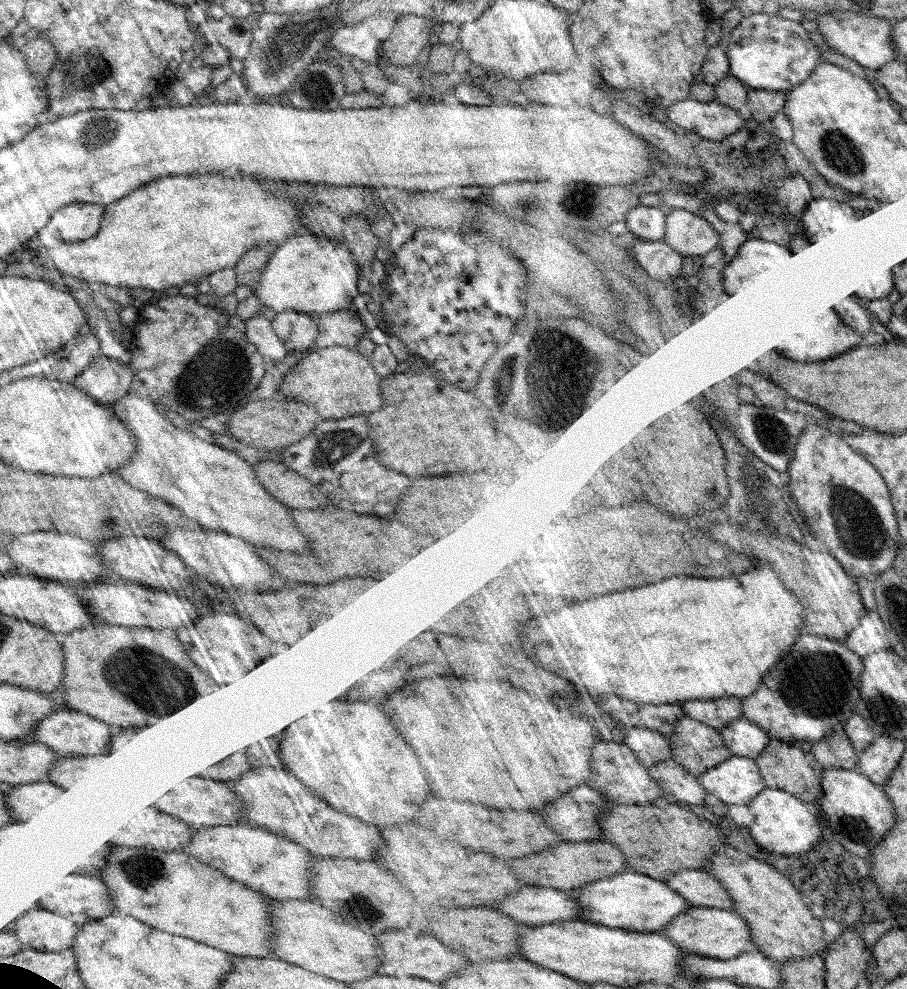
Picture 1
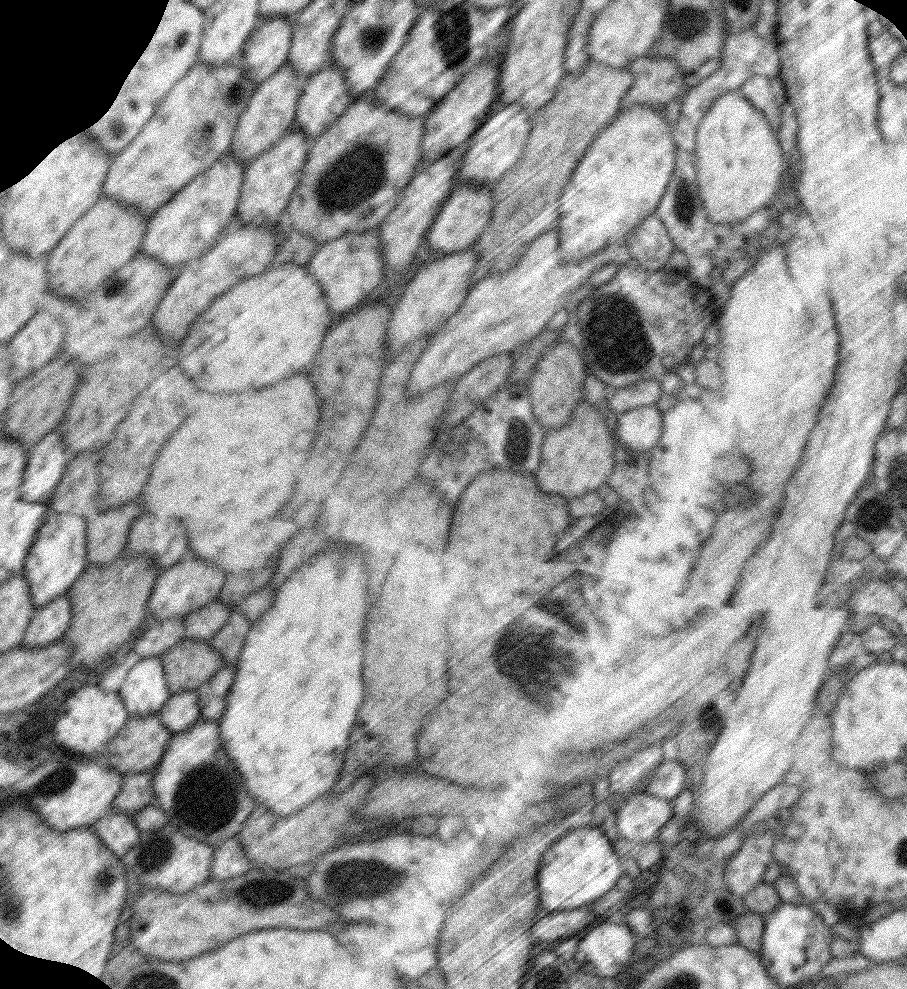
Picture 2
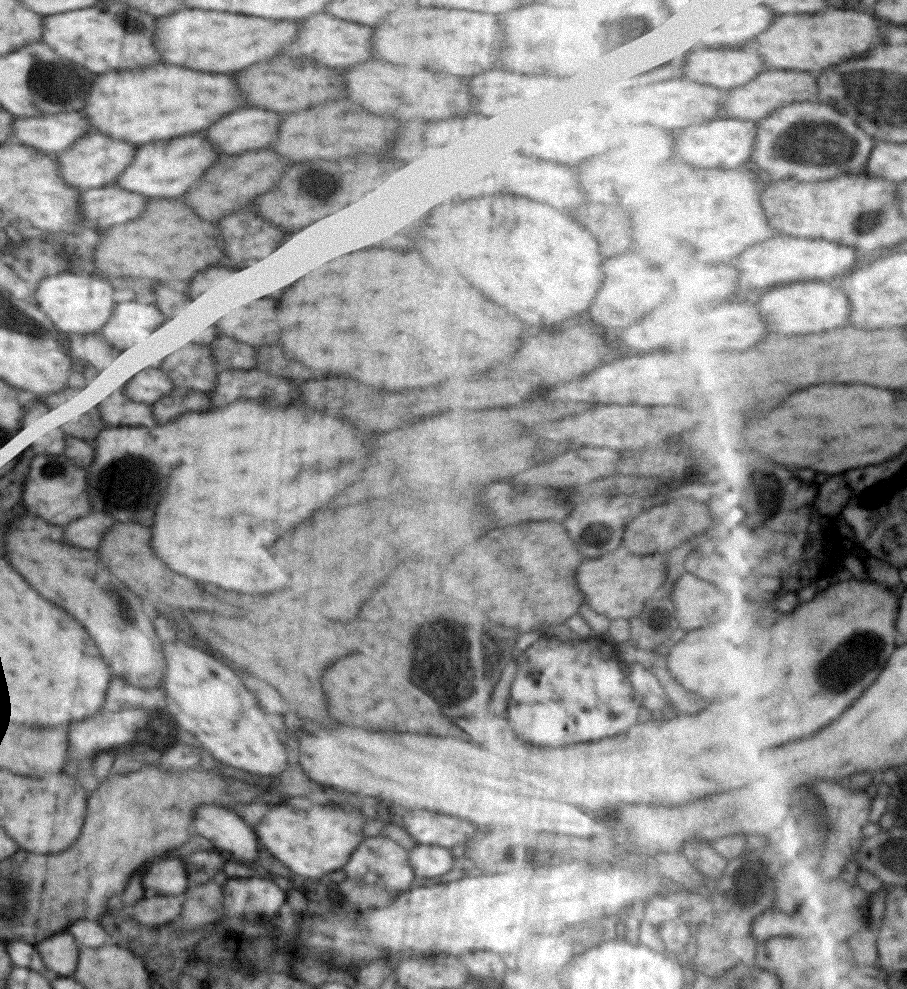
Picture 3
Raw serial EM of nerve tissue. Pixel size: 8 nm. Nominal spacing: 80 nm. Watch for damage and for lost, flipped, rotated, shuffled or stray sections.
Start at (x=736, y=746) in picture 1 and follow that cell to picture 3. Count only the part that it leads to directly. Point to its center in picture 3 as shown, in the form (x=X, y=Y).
(x=147, y=386)

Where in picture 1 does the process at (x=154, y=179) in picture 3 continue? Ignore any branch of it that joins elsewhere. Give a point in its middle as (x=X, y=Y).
(x=633, y=901)

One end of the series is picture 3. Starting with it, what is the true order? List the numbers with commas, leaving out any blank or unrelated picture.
3, 2, 1

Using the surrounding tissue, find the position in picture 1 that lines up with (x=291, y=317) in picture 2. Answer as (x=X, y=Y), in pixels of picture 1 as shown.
(x=339, y=739)

